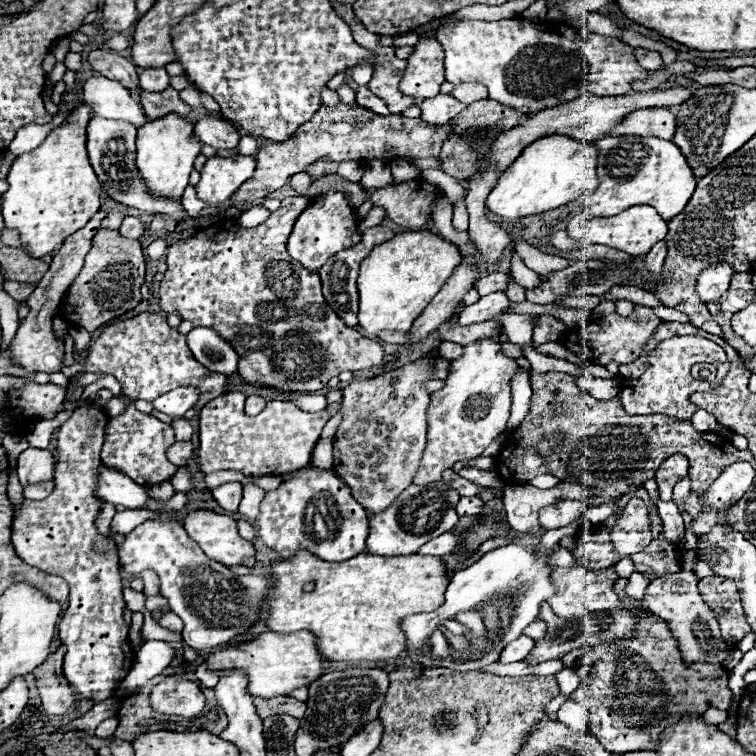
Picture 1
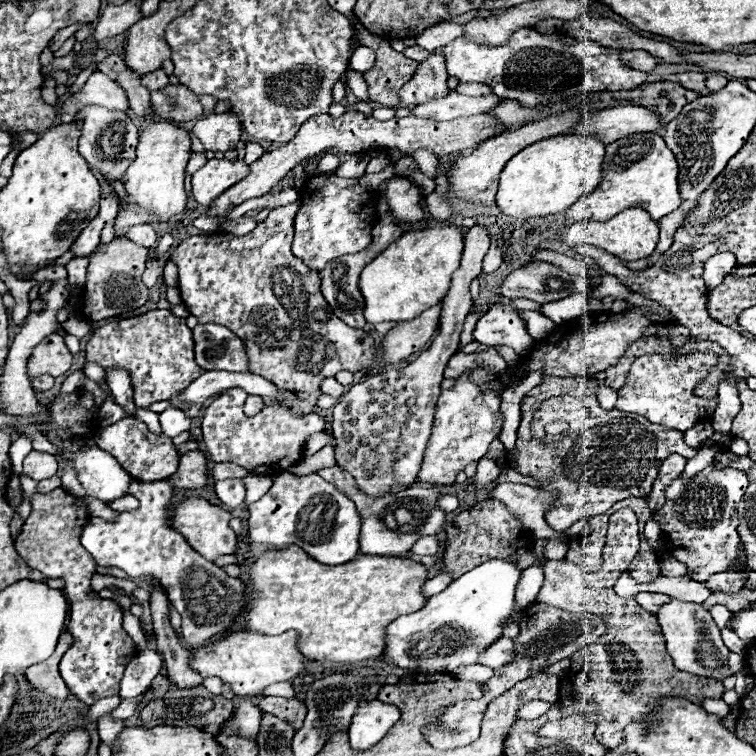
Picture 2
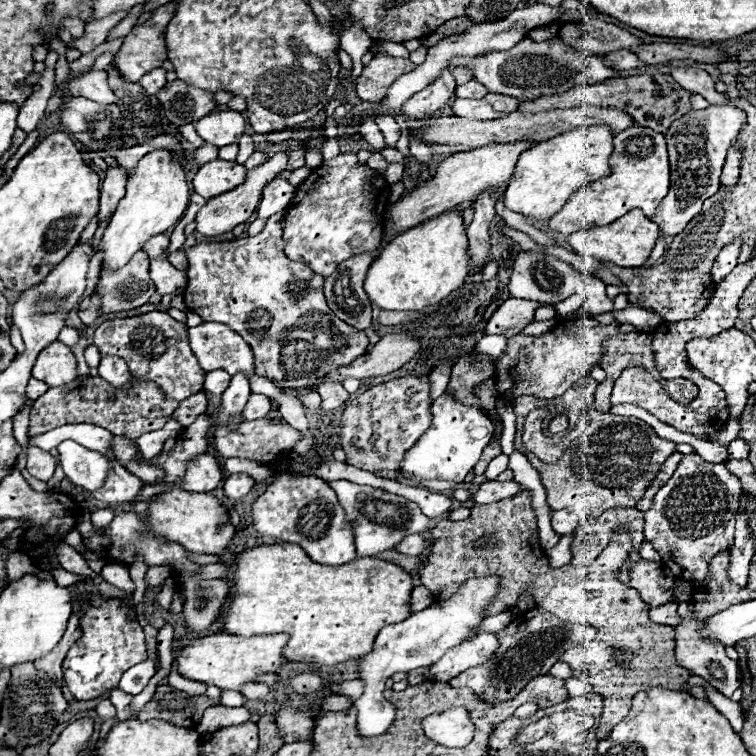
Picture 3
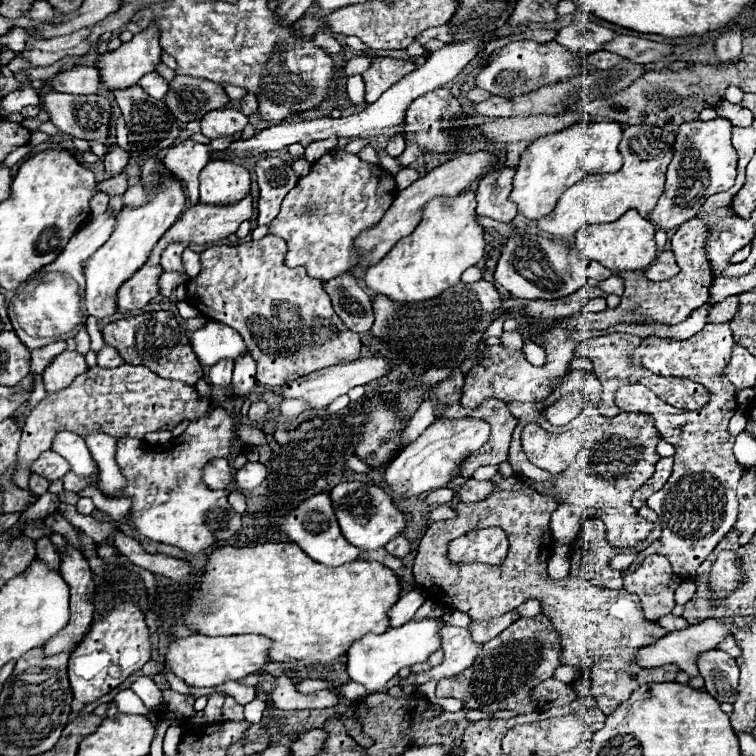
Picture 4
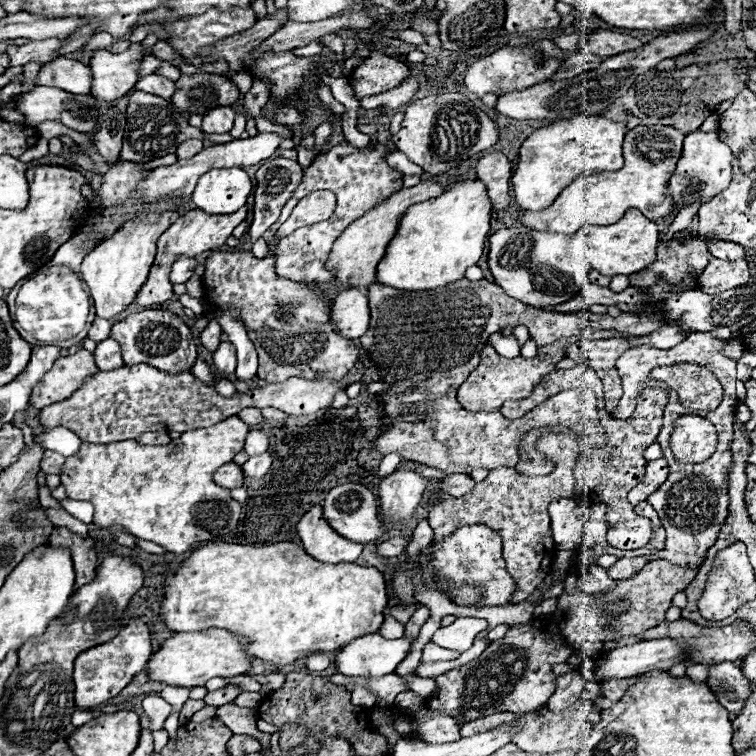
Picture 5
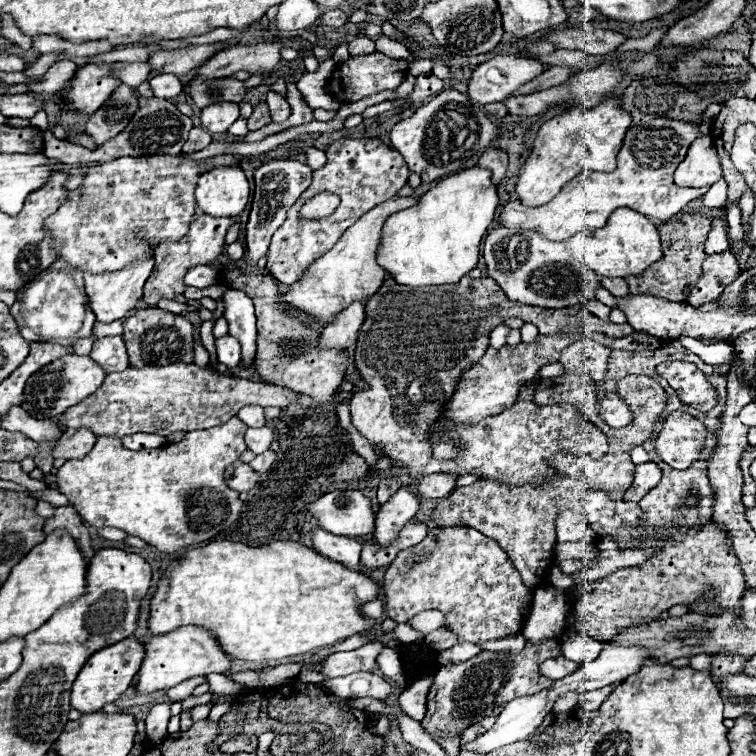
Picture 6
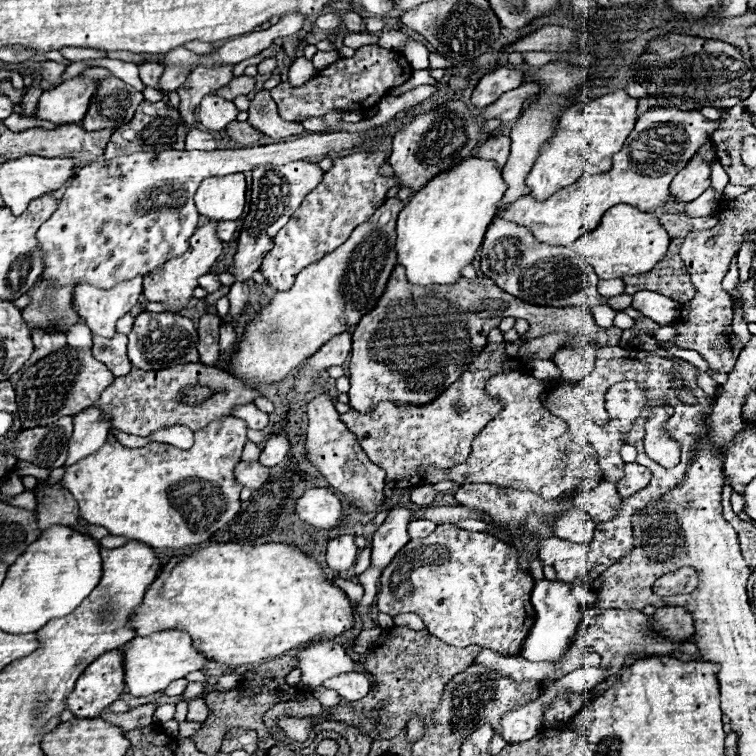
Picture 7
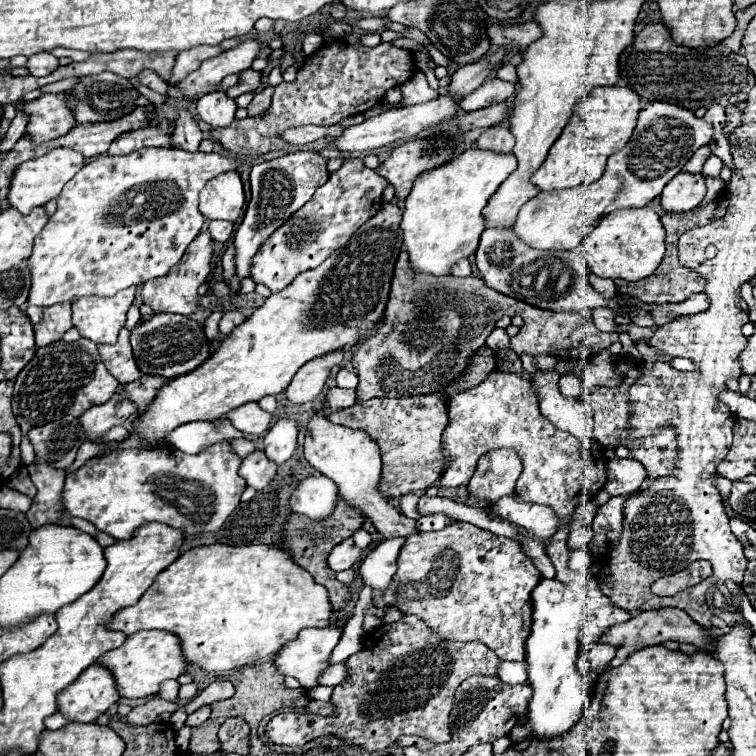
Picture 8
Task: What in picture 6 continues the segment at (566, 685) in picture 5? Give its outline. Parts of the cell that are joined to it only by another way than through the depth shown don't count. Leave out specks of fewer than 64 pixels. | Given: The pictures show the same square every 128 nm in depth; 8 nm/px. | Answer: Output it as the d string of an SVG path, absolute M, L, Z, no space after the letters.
M566 692L564 696L560 696L560 698L556 700L554 712L568 712L568 710L572 710L572 708L578 704L578 698L580 698L580 694L576 694L576 692Z

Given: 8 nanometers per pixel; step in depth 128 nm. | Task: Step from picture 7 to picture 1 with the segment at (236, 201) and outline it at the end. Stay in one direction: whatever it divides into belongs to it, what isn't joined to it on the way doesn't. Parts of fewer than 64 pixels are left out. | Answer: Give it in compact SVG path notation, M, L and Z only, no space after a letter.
M252 156L208 158L200 170L200 182L194 186L196 196L206 204L226 202L240 184L244 184L256 170Z

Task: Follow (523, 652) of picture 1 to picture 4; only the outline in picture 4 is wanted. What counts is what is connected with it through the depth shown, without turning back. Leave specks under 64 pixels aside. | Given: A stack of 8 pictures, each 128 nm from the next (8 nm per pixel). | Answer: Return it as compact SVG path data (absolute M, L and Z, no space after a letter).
M446 626L446 628L442 628L440 640L444 654L446 654L444 662L440 666L434 666L428 672L410 674L408 678L400 678L398 686L406 686L406 684L420 686L420 684L430 682L430 680L439 681L440 678L456 676L456 674L464 672L474 662L474 658L480 652L480 648L472 642L470 632L466 628L460 628L460 626Z

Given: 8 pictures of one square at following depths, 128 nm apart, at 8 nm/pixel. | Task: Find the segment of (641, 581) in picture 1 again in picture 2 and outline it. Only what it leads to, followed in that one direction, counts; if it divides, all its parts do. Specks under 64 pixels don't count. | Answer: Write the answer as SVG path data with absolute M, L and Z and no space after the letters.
M640 592L640 594L636 594L636 600L638 600L638 604L640 604L642 608L646 608L648 612L658 614L658 608L660 608L662 604L666 604L666 600L670 600L670 596L666 596L666 594L656 594L656 592Z

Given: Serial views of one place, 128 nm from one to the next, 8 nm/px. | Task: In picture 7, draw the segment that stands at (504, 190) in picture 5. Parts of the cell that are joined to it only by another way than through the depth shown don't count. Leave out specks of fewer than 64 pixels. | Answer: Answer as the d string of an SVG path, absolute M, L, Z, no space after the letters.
M490 136L484 144L478 146L478 156L484 160L494 160L498 166L504 166L510 154L510 138L508 136Z

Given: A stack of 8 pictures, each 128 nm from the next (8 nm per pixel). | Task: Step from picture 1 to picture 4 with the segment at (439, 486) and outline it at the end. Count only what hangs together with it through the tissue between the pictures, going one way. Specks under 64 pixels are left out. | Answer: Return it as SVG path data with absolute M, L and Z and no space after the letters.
M340 482L332 488L330 500L342 534L350 544L362 550L382 548L392 538L396 538L398 532L406 526L406 516L394 508L392 498L378 486L370 486L364 482Z

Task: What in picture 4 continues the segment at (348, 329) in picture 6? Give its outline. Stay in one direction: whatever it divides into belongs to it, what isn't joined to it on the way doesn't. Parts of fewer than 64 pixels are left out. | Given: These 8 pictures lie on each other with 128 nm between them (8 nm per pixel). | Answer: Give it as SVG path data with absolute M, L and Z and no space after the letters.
M352 274L336 276L324 282L324 290L332 298L336 314L352 332L368 332L374 324L374 312L370 296L360 288Z

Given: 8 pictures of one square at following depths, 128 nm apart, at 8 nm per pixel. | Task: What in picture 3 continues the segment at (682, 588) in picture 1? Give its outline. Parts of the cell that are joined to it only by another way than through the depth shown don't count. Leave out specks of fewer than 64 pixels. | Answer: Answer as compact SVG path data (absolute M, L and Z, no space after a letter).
M688 602L678 604L678 614L682 616L682 624L676 626L676 662L680 666L688 668L692 674L702 676L710 686L714 686L718 692L722 692L726 698L730 698L732 692L740 686L740 670L738 670L736 660L730 660L724 654L722 644L714 644L714 642L708 642L708 640L698 636L700 628L702 628L702 622L690 618L692 610L690 610Z

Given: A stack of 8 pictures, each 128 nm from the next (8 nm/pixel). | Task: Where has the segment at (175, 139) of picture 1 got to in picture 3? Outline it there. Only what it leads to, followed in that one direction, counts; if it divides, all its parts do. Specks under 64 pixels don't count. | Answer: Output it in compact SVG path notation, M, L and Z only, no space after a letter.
M168 150L148 152L136 166L136 174L128 180L126 196L118 202L116 212L110 218L108 228L98 244L98 250L104 252L102 264L110 270L118 270L130 262L134 252L142 250L142 244L150 236L162 234L172 228L184 214L190 198L190 188L186 184L186 174L180 164L176 164Z

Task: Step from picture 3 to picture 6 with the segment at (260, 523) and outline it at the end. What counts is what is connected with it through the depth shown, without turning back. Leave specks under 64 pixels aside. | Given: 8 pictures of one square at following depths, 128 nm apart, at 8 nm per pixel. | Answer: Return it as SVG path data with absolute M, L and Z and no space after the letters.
M316 528L312 542L314 542L314 550L318 554L322 554L324 558L328 558L332 562L344 564L346 568L356 568L360 562L362 542L358 542L354 538L336 536L336 534L330 534L322 528Z

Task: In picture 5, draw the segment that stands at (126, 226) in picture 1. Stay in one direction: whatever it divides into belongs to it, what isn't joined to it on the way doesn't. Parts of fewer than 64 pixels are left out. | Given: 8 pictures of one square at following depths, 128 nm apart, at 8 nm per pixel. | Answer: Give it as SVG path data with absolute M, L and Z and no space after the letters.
M180 258L180 260L176 260L174 266L172 266L172 274L170 274L172 284L186 284L194 276L196 266L198 266L196 258Z

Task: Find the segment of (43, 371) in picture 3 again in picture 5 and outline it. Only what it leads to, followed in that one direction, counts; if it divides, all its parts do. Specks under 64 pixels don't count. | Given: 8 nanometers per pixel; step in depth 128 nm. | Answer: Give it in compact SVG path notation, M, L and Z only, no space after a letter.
M86 350L60 356L50 368L50 372L46 372L46 376L42 376L40 384L34 388L30 396L30 404L42 410L42 406L54 404L58 400L66 400L78 388L82 388L82 384L90 376L94 376L94 372L98 372L94 364L94 356Z

